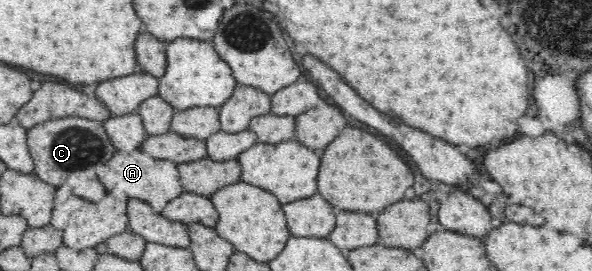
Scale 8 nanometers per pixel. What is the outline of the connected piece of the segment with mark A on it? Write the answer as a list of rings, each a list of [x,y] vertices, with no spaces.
[[[134,150],[129,153],[116,152],[107,163],[95,166],[95,175],[105,186],[106,195],[117,193],[131,199],[140,199],[147,202],[154,212],[160,213],[168,200],[175,199],[184,192],[176,166],[174,161],[157,160]]]

